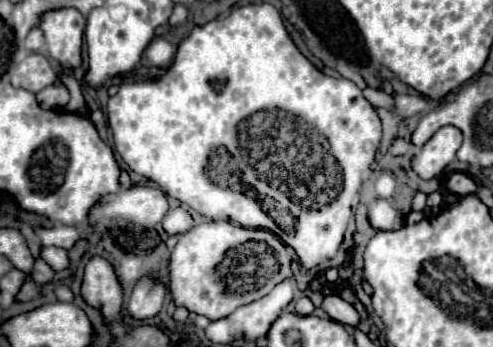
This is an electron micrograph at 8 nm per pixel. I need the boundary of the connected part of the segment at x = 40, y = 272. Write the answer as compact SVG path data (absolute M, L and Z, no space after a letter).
M37 260L35 266L33 266L33 272L31 272L31 278L33 278L35 282L39 282L39 284L47 284L47 282L51 282L53 274L55 274L55 272L53 272L43 260Z

